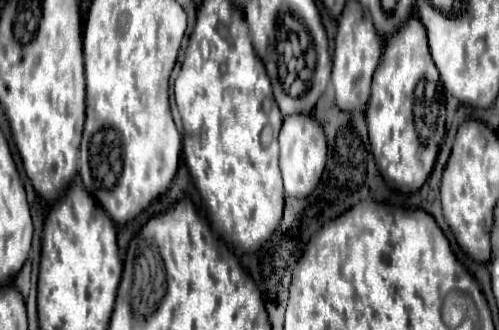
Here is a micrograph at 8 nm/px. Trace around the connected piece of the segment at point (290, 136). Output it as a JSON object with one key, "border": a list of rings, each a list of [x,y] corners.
{"border":[[[312,114],[286,116],[278,142],[280,142],[280,170],[282,170],[282,178],[284,178],[286,196],[306,198],[318,186],[320,176],[326,166],[328,144],[326,144],[324,130],[320,128],[320,122]]]}

